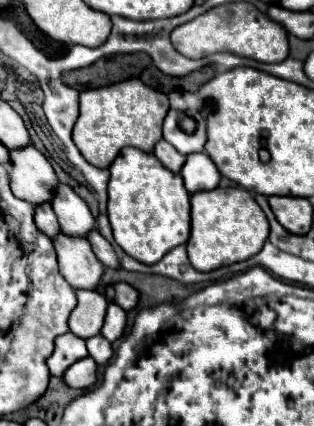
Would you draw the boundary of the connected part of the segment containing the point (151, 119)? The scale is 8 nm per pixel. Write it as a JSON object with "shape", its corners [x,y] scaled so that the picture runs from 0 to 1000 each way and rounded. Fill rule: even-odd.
{"shape":[[[401,185],[344,204],[280,209],[255,218],[255,275],[236,293],[236,336],[261,369],[299,392],[350,392],[389,345],[484,354],[516,326],[516,284],[535,265],[535,228],[478,209],[446,185]]]}

